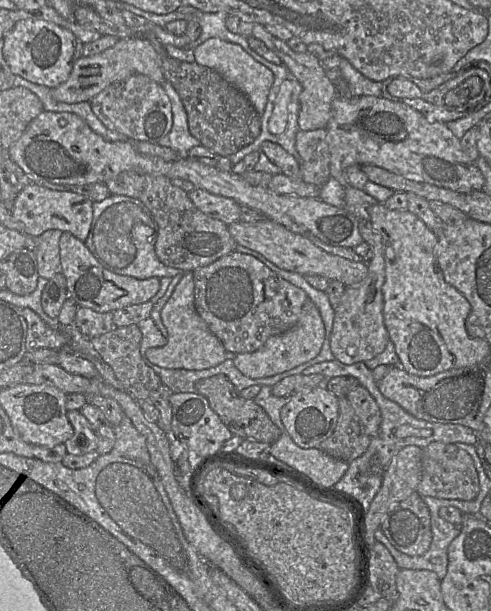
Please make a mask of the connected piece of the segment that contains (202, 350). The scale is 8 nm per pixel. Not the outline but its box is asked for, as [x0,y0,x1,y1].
[146,272,226,370]

